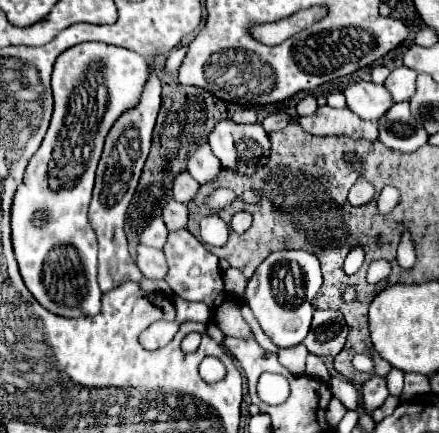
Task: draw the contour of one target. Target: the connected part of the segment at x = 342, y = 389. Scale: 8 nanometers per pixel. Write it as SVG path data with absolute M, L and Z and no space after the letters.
M332 377L330 379L330 391L348 411L356 411L360 407L358 387L352 385L350 381L346 381L344 377Z

